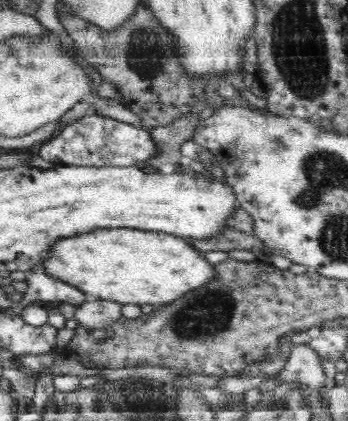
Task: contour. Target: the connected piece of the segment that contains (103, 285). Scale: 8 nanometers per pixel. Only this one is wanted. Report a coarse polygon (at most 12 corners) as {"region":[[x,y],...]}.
{"region":[[98,230],[50,274],[90,298],[169,306],[218,279],[188,239]]}

